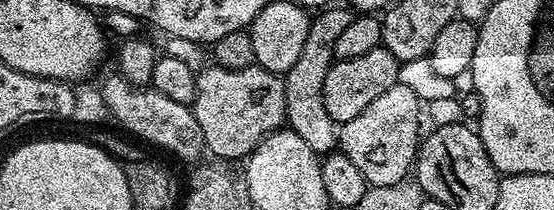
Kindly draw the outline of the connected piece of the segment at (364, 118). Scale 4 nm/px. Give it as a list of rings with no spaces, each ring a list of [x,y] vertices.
[[[401,84],[390,86],[386,94],[381,94],[362,110],[355,118],[350,118],[350,122],[339,125],[338,128],[338,148],[362,170],[362,178],[366,178],[369,185],[380,188],[388,188],[391,184],[396,184],[404,175],[413,171],[416,162],[416,150],[420,146],[422,131],[420,132],[420,116],[422,120],[422,102],[414,94],[414,90],[408,89]]]

